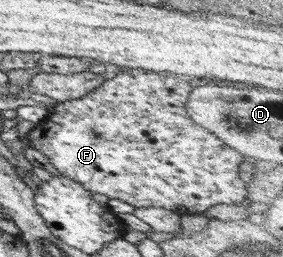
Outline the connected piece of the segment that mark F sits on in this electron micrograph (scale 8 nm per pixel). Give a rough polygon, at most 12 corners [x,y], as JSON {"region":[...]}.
{"region":[[116,72],[26,134],[134,208],[242,203],[177,74]]}

